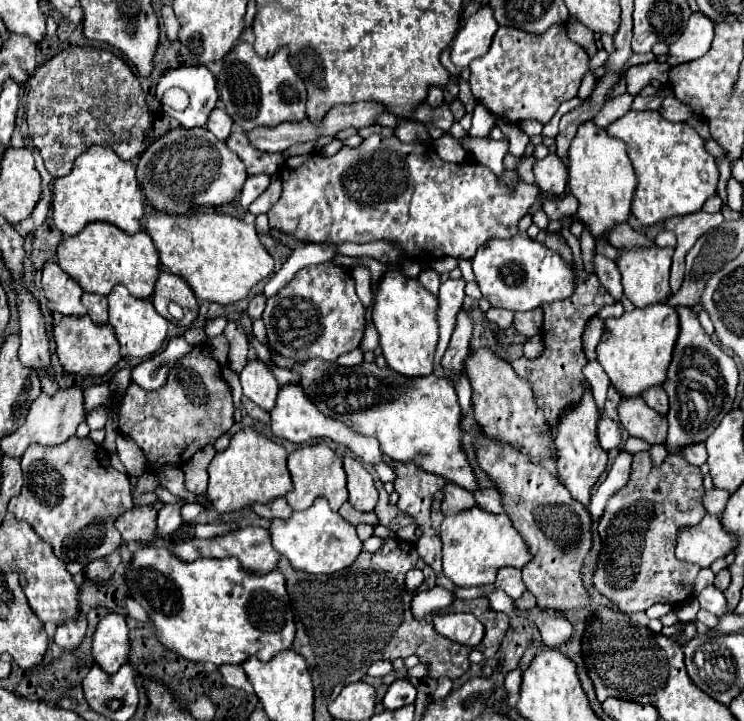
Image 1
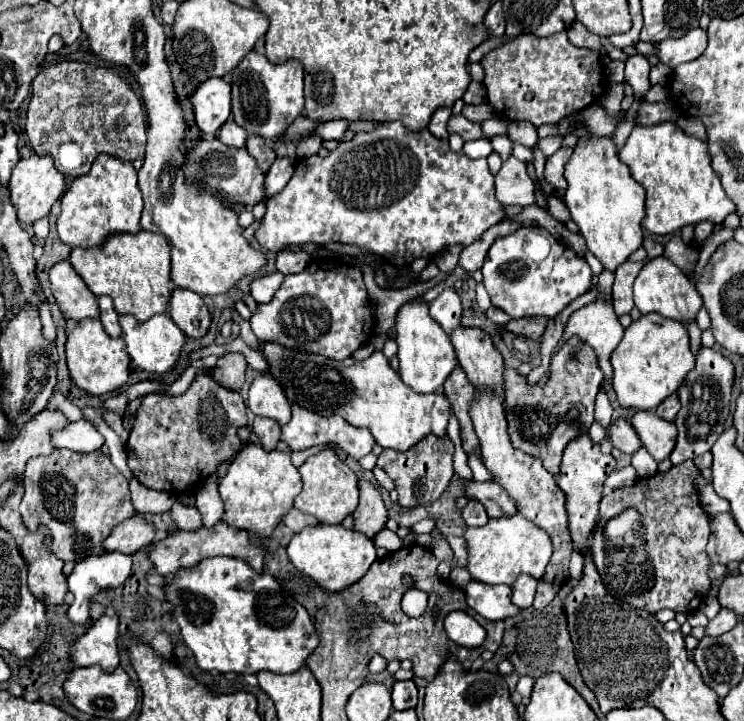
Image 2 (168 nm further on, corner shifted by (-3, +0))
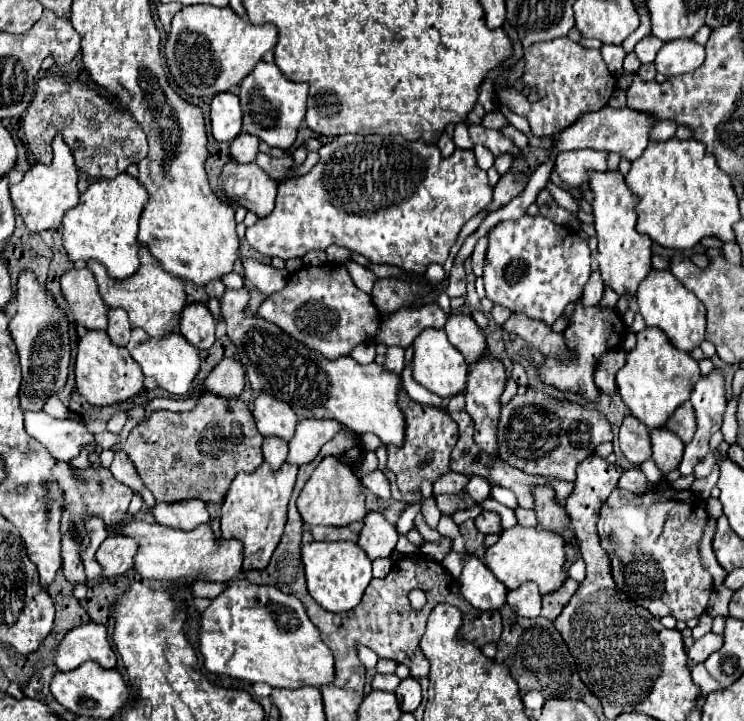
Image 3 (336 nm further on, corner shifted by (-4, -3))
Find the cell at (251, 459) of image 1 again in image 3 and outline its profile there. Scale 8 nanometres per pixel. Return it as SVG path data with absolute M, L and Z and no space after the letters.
M264 461L252 473L238 473L230 483L230 489L222 505L222 535L226 539L236 537L244 543L244 571L264 569L284 533L288 501L294 491L298 467L284 463L280 471L272 471Z

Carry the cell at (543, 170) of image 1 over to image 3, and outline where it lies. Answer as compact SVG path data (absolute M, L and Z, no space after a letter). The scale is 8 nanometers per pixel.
M578 149L578 151L564 151L556 157L554 171L562 179L562 183L570 187L580 187L588 181L588 169L606 171L606 151L594 149Z

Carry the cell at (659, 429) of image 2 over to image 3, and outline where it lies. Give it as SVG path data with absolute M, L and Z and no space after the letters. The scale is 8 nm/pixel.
M660 427L660 429L652 431L650 439L652 439L652 459L654 459L656 467L662 473L674 471L680 463L682 451L684 451L682 439L666 427Z

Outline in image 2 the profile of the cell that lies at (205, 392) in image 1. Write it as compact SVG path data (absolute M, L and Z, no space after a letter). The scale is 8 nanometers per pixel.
M203 370L193 380L191 388L181 396L147 394L143 398L141 410L133 424L131 436L127 440L127 466L133 472L133 476L147 488L169 492L173 496L183 492L193 492L223 462L235 460L237 452L243 450L243 442L239 438L241 426L247 426L247 406L239 396L239 392L231 392L215 384L215 380L211 380L209 370Z

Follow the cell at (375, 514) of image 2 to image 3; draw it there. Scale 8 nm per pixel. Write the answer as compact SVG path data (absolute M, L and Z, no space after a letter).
M370 511L364 517L364 527L358 537L358 545L366 551L370 559L388 557L398 541L398 531L394 525L390 525L382 513Z

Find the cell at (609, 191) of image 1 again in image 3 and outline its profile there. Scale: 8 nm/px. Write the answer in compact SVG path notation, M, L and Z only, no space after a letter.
M588 171L592 199L594 229L598 239L598 263L604 283L608 283L618 295L636 293L640 281L648 275L650 267L650 245L652 239L636 231L636 195L626 185L620 171Z

